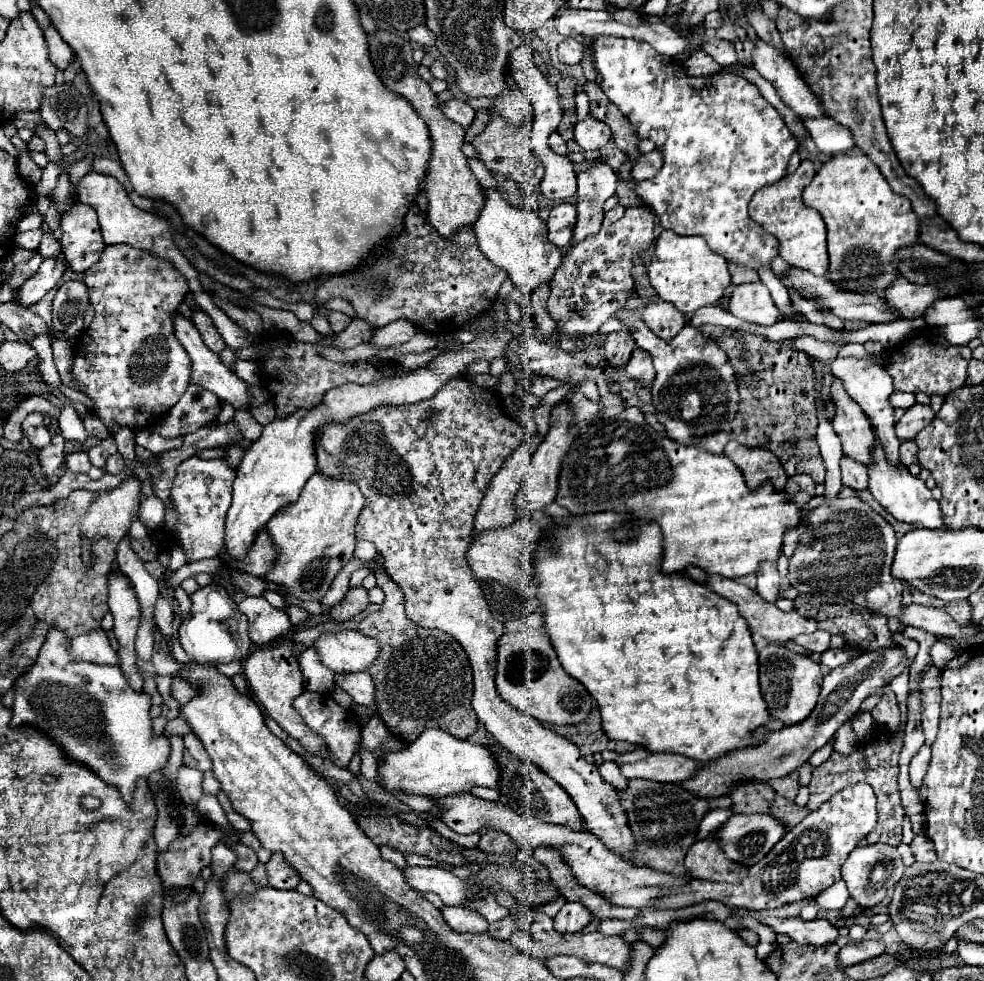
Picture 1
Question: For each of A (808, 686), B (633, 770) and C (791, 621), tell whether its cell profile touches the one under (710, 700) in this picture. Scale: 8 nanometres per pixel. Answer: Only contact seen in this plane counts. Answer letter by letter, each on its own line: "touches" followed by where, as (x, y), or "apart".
A: touches (761, 689)
B: touches (677, 753)
C: touches (732, 603)

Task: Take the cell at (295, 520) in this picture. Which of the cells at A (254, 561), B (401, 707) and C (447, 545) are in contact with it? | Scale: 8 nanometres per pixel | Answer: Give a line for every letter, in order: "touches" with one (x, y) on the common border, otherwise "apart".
A: touches (275, 550)
B: touches (333, 579)
C: touches (358, 489)

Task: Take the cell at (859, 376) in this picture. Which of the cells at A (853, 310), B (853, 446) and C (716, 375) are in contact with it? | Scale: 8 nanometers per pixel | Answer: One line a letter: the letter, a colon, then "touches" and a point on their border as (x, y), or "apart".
A: apart
B: touches (859, 407)
C: apart

